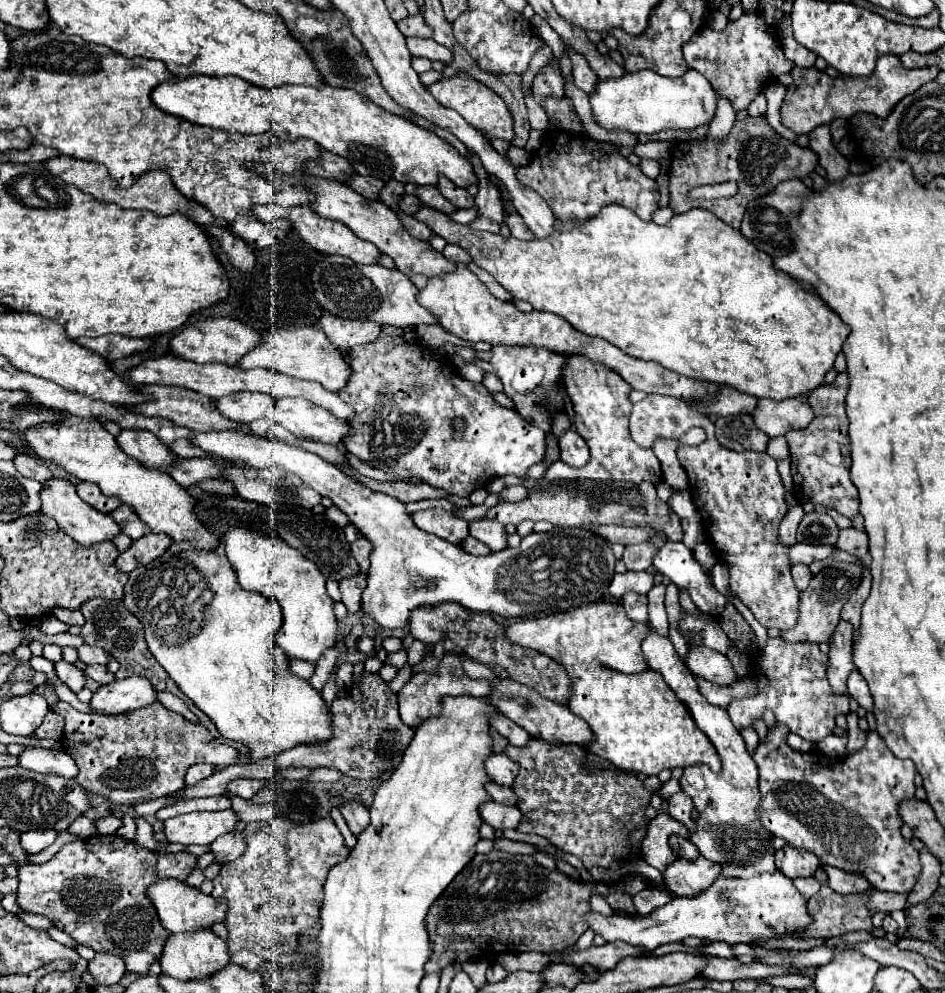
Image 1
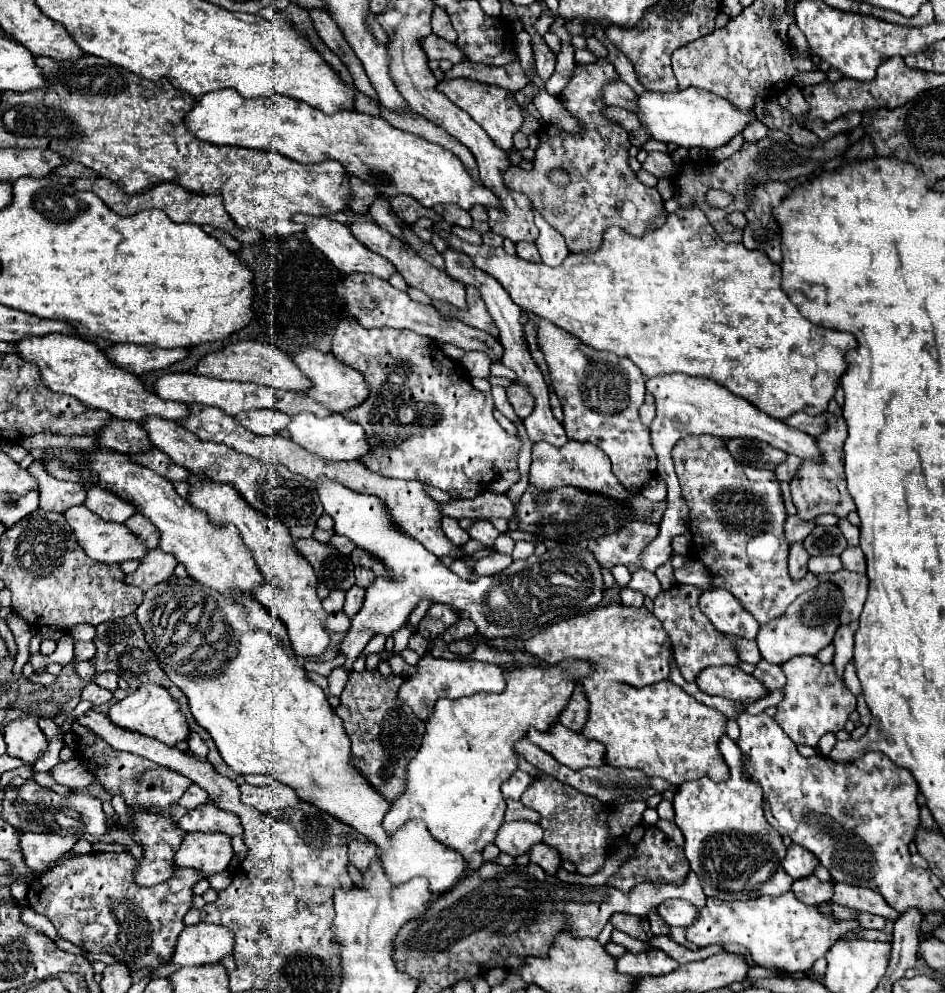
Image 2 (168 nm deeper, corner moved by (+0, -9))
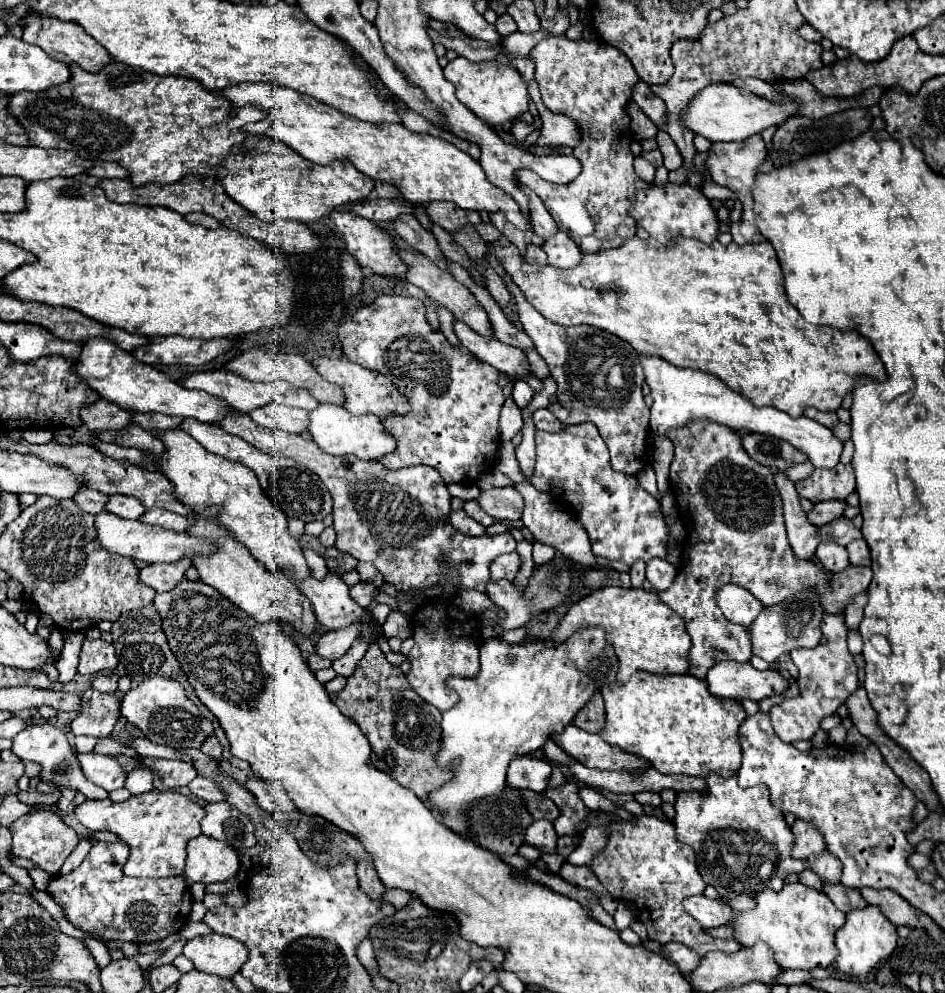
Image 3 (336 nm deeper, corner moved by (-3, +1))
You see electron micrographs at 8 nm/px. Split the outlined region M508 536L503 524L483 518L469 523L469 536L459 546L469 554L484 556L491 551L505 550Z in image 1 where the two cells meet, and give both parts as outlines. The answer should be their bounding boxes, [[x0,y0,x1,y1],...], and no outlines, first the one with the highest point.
[[469,518,509,551],[459,535,491,556]]

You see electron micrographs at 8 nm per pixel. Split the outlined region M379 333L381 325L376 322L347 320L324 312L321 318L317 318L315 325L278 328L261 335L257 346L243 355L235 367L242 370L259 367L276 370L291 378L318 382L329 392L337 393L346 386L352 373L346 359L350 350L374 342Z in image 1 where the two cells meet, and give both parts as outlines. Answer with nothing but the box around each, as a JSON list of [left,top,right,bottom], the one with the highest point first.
[[315,312,381,356],[235,325,352,393]]

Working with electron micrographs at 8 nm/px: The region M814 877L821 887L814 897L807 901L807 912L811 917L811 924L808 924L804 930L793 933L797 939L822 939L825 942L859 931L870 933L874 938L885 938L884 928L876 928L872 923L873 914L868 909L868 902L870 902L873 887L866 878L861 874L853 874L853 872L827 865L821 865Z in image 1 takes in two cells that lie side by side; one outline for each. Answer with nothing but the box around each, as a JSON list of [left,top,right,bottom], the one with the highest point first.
[[821,865,871,894],[793,867,886,942]]

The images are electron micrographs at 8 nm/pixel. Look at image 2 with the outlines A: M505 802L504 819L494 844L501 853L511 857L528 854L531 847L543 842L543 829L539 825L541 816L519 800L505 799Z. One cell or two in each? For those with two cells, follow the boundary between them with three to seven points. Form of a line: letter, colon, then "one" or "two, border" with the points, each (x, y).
A: two, border (503, 822), (527, 820), (538, 823)

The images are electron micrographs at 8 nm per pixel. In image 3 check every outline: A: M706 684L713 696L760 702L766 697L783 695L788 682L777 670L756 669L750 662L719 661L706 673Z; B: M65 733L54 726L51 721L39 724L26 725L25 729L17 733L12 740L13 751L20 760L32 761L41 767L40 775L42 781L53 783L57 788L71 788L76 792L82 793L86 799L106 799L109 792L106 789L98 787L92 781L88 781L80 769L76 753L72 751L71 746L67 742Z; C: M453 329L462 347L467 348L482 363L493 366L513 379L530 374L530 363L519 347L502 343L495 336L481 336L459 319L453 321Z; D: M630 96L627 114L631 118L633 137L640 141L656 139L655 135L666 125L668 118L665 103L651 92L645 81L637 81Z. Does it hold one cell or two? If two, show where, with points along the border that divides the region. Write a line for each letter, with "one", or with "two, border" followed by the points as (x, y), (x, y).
A: one
B: one
C: one
D: two, border (632, 99), (632, 102), (660, 129)

